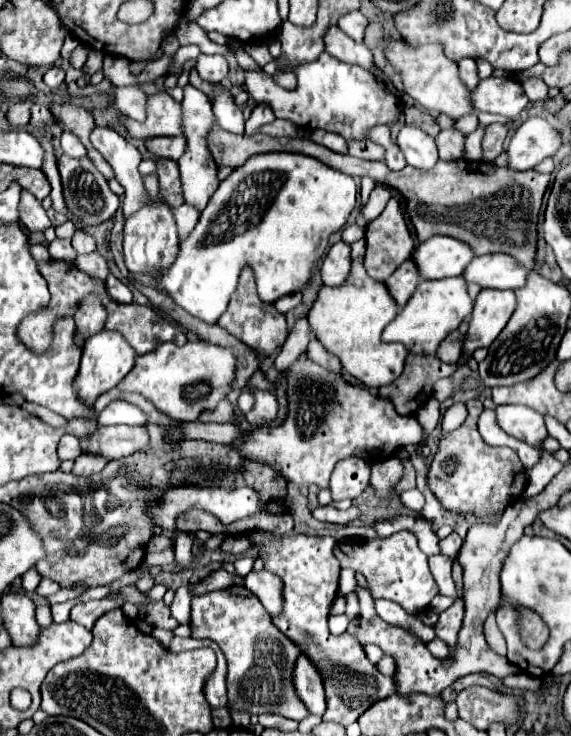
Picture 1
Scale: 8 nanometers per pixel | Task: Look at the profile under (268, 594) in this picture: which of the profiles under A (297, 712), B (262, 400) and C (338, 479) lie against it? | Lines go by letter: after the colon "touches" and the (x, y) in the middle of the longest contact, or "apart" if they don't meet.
A: touches (258, 599)
B: apart
C: apart

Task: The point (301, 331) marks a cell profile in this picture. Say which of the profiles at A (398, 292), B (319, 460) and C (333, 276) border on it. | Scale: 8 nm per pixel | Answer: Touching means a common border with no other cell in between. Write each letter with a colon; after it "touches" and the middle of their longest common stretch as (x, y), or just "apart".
A: apart
B: touches (296, 358)
C: apart

